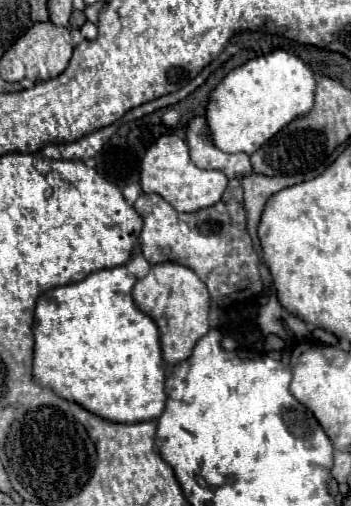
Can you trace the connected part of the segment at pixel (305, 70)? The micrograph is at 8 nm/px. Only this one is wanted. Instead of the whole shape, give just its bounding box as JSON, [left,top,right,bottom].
[207,49,315,155]

